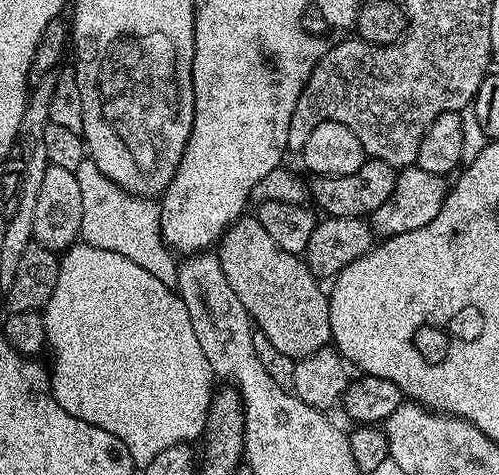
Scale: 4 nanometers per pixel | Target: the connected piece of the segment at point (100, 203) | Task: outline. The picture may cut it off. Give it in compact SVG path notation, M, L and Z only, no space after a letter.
M89 159L80 163L76 175L83 204L79 233L81 240L92 247L123 255L132 263L143 267L144 271L155 275L160 283L175 290L178 285L179 264L171 250L162 242L159 221L161 206L151 198L134 197L126 193L100 172L94 161Z

